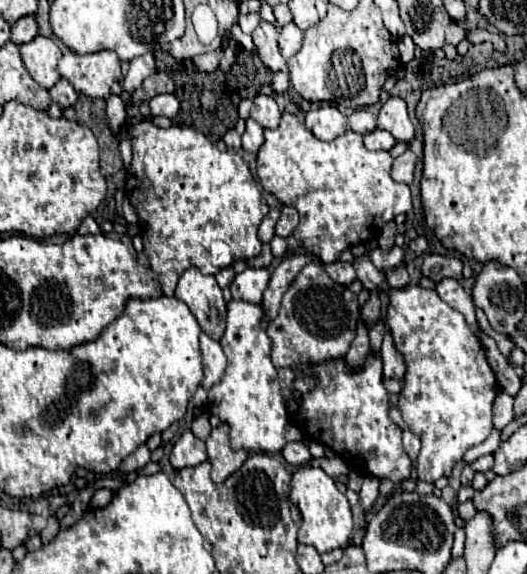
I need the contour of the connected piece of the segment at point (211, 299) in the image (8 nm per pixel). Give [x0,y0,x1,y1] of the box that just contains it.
[176,266,226,338]

